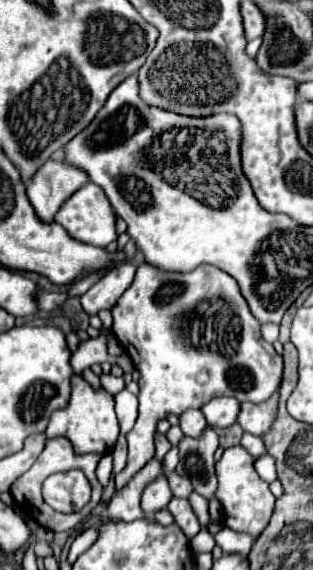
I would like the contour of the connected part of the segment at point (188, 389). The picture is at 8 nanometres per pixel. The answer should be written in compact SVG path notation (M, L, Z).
M143 262L133 286L123 292L111 314L111 332L141 374L139 418L127 434L127 468L115 476L115 492L153 458L157 422L167 414L179 416L189 408L201 408L215 396L235 396L239 402L259 404L271 398L281 384L283 356L261 338L261 324L249 312L237 282L215 266L203 264L189 274L179 274Z

